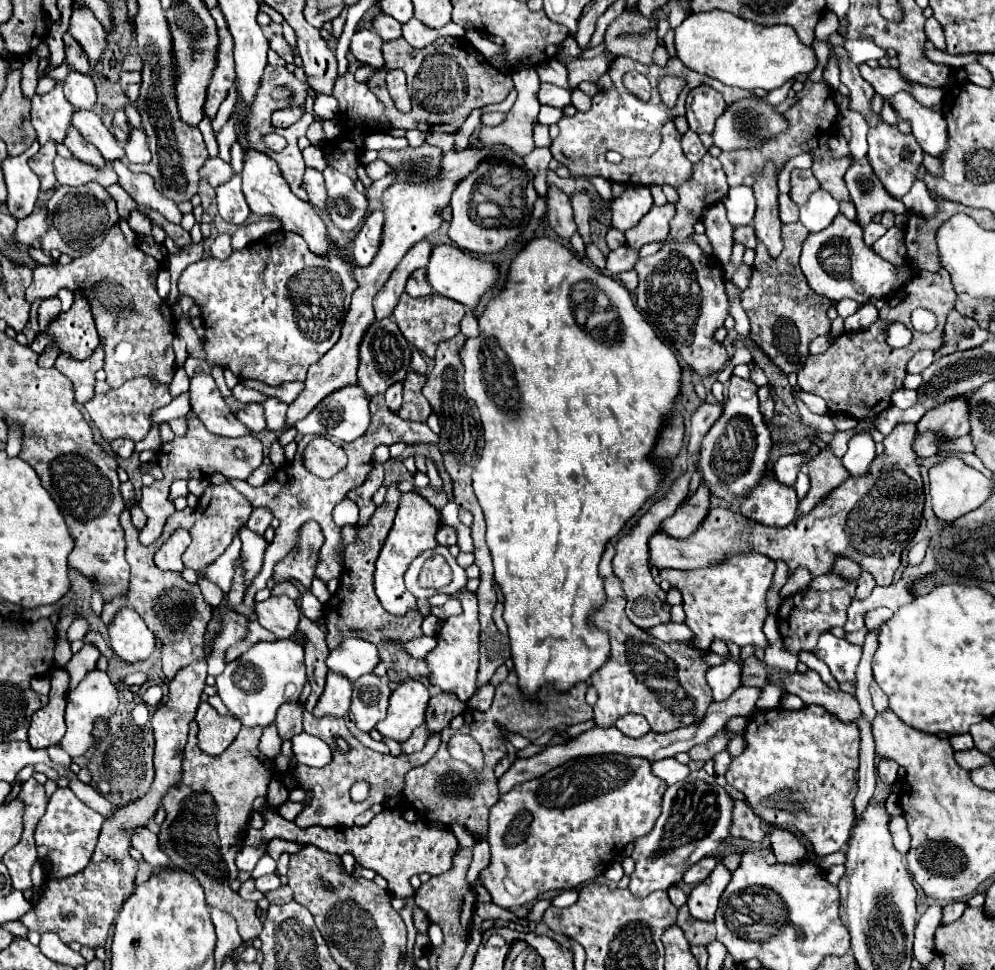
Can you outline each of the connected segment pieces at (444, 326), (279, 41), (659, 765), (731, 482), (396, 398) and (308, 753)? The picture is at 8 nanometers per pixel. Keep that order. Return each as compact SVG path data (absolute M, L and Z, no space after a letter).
M404 293L394 309L394 319L402 331L402 335L420 351L424 353L426 357L434 359L434 351L436 351L436 345L440 341L446 341L446 339L452 339L454 335L460 333L460 321L462 317L466 315L466 307L460 305L458 301L454 299L448 299L448 297L442 297L442 295L428 295L428 297L410 297L408 293Z
M276 35L276 37L270 39L270 49L274 49L286 63L294 63L292 49L290 49L290 45L286 43L286 39L282 35Z
M670 757L664 761L652 763L652 773L656 777L660 777L662 781L666 781L666 785L674 785L674 783L682 781L690 773L690 769L688 769L688 765L682 765L674 757Z
M732 377L724 411L720 419L712 425L712 429L706 433L700 451L700 469L706 485L710 487L710 493L732 503L740 493L752 489L752 485L760 481L760 475L766 469L770 449L772 439L764 417L758 411L756 385L752 381Z
M396 383L396 385L392 385L386 393L386 405L388 405L388 409L392 409L394 413L400 409L400 403L402 403L402 383Z
M300 733L292 737L292 751L298 763L310 765L310 767L324 767L332 761L330 747L322 739L312 737L308 733Z

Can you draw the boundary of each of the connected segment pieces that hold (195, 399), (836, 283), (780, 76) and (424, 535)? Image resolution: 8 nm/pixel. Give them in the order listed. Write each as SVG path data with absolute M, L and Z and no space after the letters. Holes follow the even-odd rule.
M206 373L194 375L190 381L192 395L192 411L204 423L210 433L226 435L226 437L242 437L252 435L252 431L244 429L236 415L230 411L228 403L220 395L214 379Z
M838 213L826 229L806 237L800 255L800 267L808 279L808 285L816 289L816 293L824 293L834 301L848 297L858 303L866 303L870 299L868 293L880 293L880 299L886 299L894 295L908 281L908 277L912 277L912 269L908 265L896 267L866 247L860 223L844 217L842 213ZM858 287L862 287L864 293L858 293Z
M728 11L692 13L676 29L676 51L680 61L706 73L724 85L740 89L778 89L794 75L808 75L818 67L818 57L812 47L804 45L790 25L758 25L748 19L740 19Z
M410 491L410 493L404 493L404 497L400 499L400 505L398 505L398 513L396 513L396 519L394 519L394 527L380 551L380 557L376 561L376 573L374 573L374 589L376 589L376 595L382 603L382 607L396 615L396 617L402 617L404 613L408 613L410 609L416 607L416 597L406 589L404 585L404 573L408 569L408 565L424 551L428 549L434 549L436 545L436 531L440 527L440 521L442 515L438 509L434 509L424 497L420 497L416 491Z

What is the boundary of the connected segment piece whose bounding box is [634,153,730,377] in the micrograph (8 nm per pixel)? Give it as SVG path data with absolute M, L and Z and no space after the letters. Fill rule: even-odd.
M706 153L692 167L692 177L676 189L676 215L670 221L670 233L662 241L660 251L640 259L634 267L640 277L640 285L636 289L638 309L644 313L646 321L654 325L656 333L662 335L666 341L670 339L682 359L702 377L718 373L728 361L728 353L722 343L712 339L714 331L724 325L724 319L728 315L728 297L724 291L724 267L714 255L706 255L692 241L692 235L694 223L700 219L702 211L708 205L716 205L720 199L724 199L728 189L730 187L722 163ZM666 325L674 327L674 331L670 333Z

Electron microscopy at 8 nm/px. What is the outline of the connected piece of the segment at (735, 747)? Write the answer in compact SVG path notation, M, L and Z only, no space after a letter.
M736 733L732 739L730 739L730 743L728 743L728 753L730 753L730 757L736 757L738 753L742 753L742 749L746 747L746 741L744 741L744 733Z

